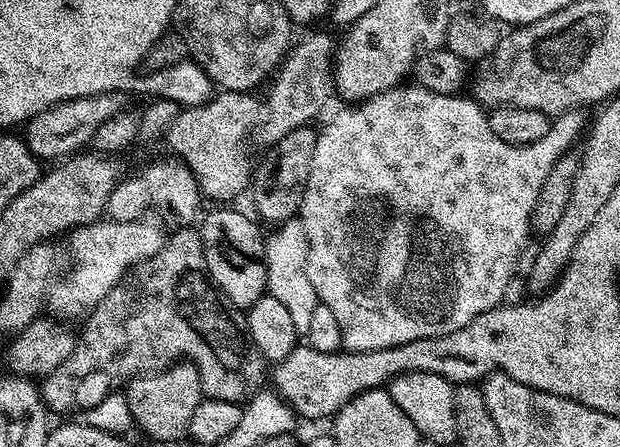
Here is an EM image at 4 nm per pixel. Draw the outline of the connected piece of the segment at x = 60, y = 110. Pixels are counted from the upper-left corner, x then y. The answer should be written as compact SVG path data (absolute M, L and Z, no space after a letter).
M112 89L108 93L96 93L88 97L56 103L41 111L36 117L29 119L25 124L24 138L28 149L40 161L65 160L67 157L81 152L85 148L82 146L85 143L87 146L93 140L96 129L100 129L100 125L104 125L104 121L108 121L108 117L116 117L116 113L127 110L126 101L128 101L126 93Z

